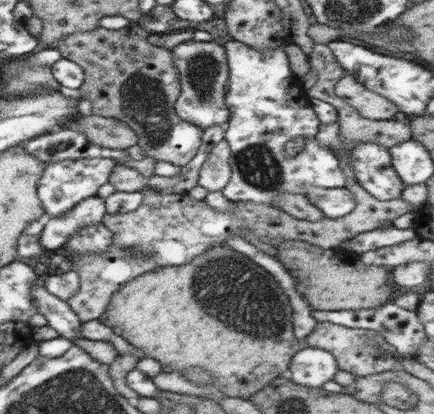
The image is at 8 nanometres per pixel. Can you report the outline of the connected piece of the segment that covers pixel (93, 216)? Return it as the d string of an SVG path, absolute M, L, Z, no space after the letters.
M99 196L85 197L65 214L43 219L39 244L43 250L63 247L81 227L101 222L104 214L104 199Z

